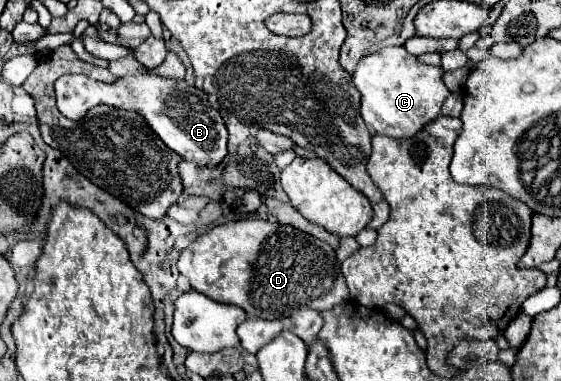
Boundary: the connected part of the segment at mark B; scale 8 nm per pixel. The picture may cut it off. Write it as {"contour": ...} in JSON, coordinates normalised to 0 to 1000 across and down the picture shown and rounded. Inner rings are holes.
{"contour":[[[269,192],[258,197],[237,197],[237,202],[216,202],[209,218],[187,223],[180,213],[169,213],[155,197],[112,197],[98,213],[98,244],[102,244],[102,281],[105,291],[119,307],[119,312],[144,312],[162,281],[169,276],[194,276],[194,281],[209,281],[209,286],[234,286],[234,291],[248,291],[266,333],[291,365],[291,375],[316,396],[330,423],[344,423],[355,438],[387,438],[401,412],[405,412],[405,333],[398,323],[398,307],[390,302],[390,291],[376,276],[373,249],[344,223],[333,223],[330,213],[308,213],[308,207],[291,207]]]}

